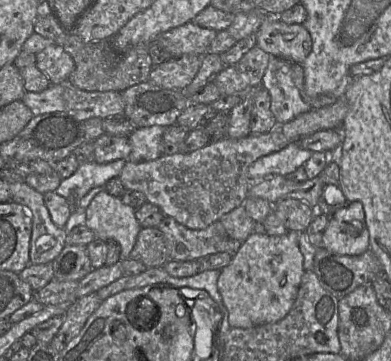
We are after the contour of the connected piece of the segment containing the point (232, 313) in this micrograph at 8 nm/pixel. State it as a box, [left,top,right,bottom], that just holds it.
[217,231,305,328]

